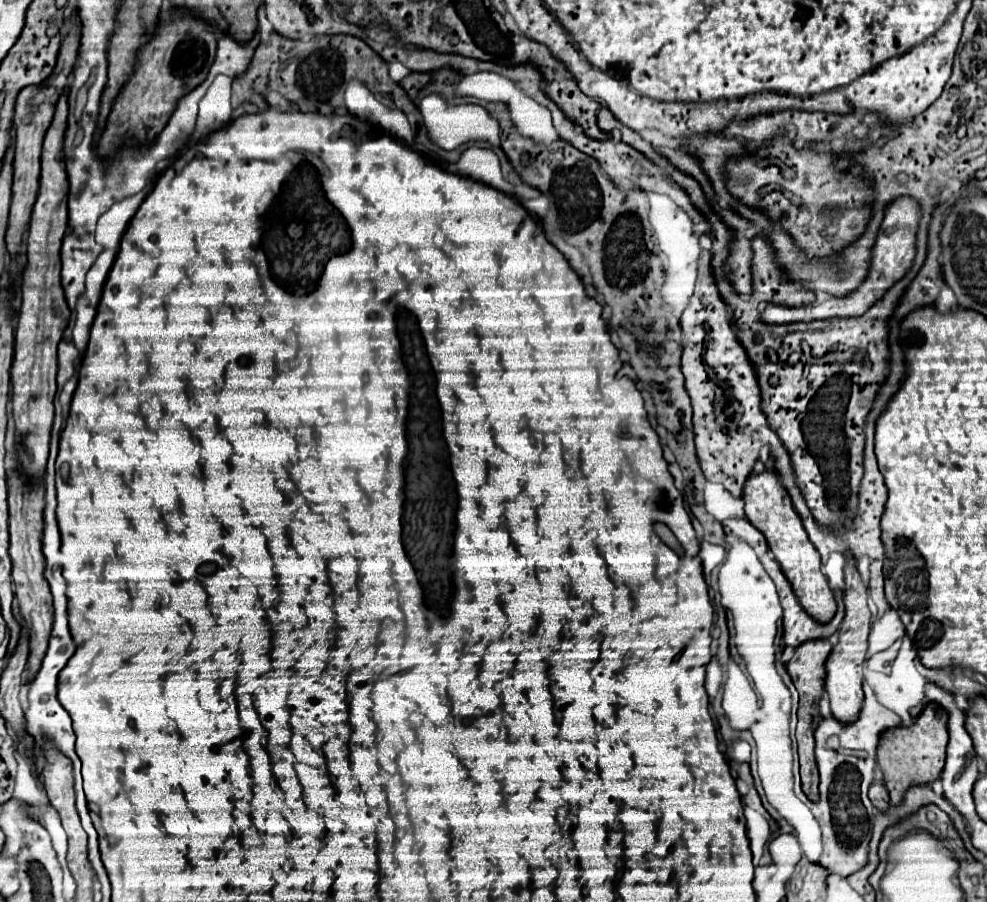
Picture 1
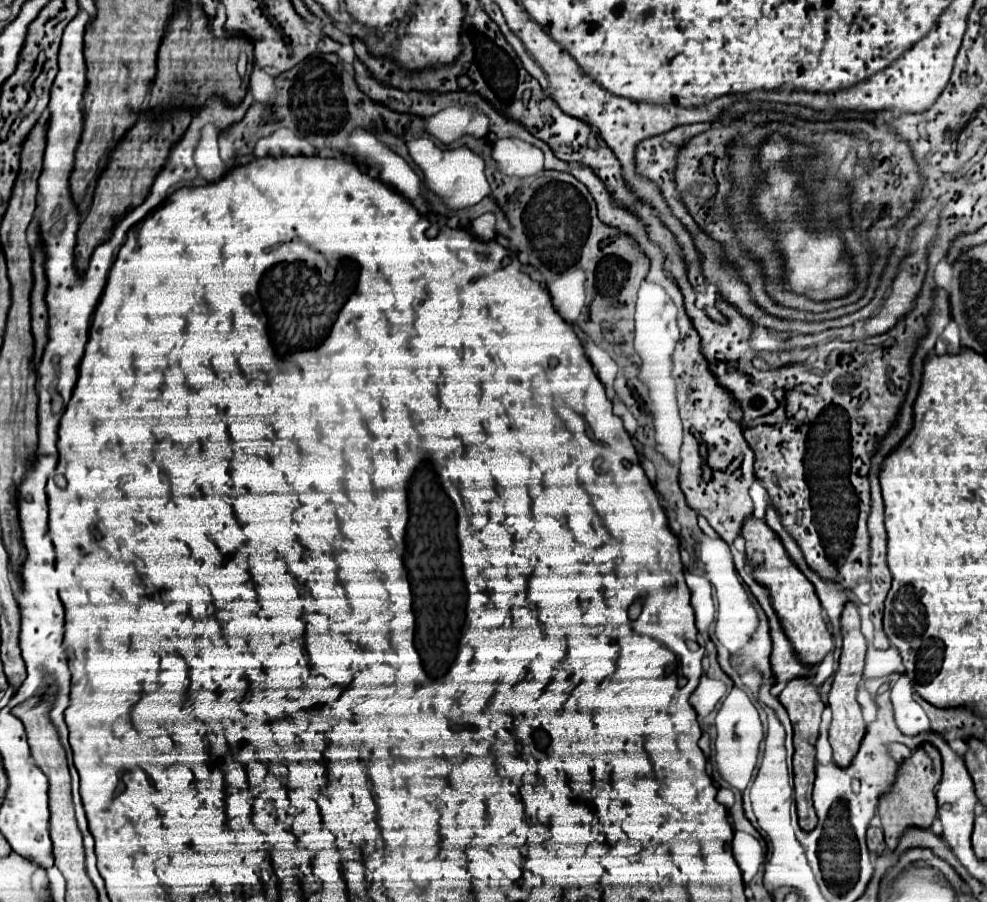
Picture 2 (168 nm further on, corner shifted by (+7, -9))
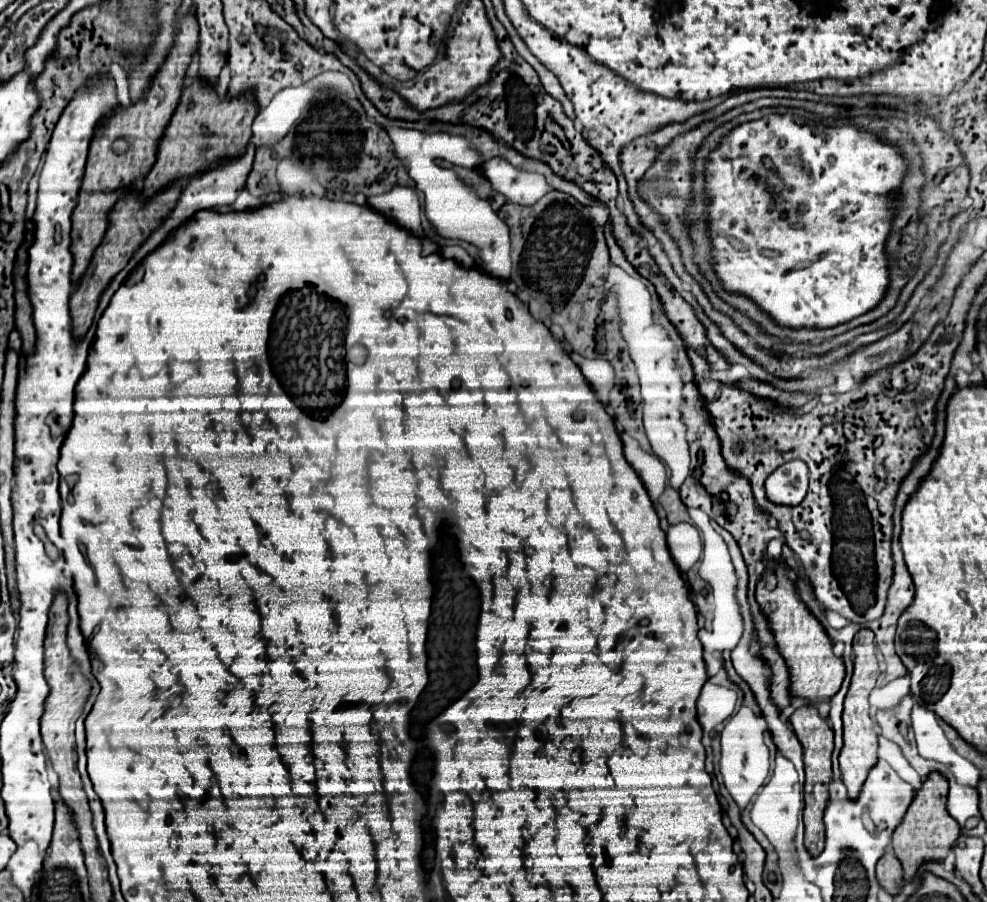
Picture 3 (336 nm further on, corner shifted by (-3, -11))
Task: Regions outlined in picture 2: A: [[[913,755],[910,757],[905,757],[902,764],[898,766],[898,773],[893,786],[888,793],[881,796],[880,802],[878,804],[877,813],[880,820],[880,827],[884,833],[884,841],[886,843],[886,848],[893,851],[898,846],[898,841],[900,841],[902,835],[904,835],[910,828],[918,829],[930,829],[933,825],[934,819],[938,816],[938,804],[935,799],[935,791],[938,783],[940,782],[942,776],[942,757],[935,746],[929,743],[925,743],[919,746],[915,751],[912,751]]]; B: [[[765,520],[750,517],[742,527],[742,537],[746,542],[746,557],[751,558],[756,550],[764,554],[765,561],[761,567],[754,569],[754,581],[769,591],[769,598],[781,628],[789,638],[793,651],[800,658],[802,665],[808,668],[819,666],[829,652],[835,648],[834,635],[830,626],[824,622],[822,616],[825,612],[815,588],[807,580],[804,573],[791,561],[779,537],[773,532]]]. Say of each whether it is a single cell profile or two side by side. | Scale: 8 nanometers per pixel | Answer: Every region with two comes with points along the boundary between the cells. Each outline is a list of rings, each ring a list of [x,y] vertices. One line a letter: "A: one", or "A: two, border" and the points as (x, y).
A: one
B: one

